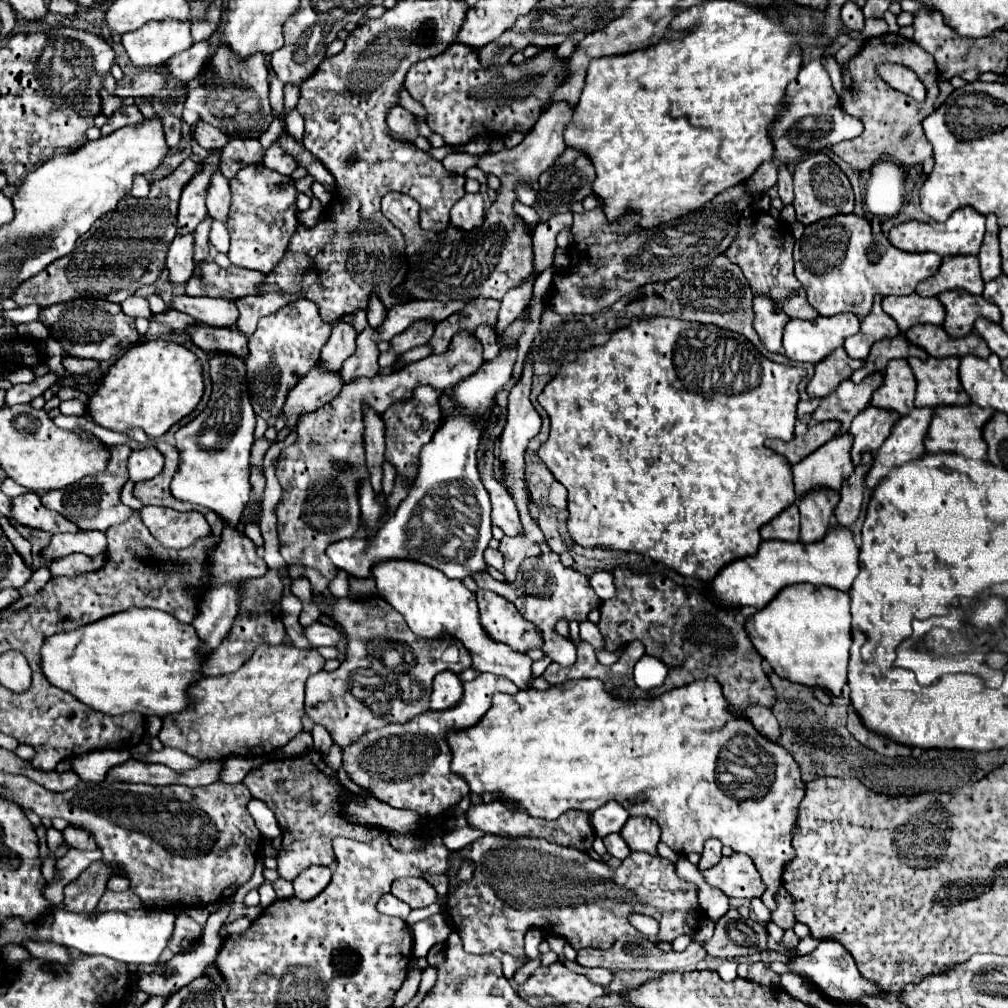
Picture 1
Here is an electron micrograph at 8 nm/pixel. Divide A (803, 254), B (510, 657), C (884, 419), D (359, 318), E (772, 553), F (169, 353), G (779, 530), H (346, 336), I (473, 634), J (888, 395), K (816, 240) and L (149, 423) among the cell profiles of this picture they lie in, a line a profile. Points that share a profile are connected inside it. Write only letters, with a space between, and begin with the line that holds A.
A K
B I
C
D
E
F L
G
H
J

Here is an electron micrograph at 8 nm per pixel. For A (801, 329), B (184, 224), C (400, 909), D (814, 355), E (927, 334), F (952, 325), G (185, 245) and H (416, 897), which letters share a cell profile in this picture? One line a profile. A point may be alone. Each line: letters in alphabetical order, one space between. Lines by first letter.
A D
B
C
E
F
G
H

